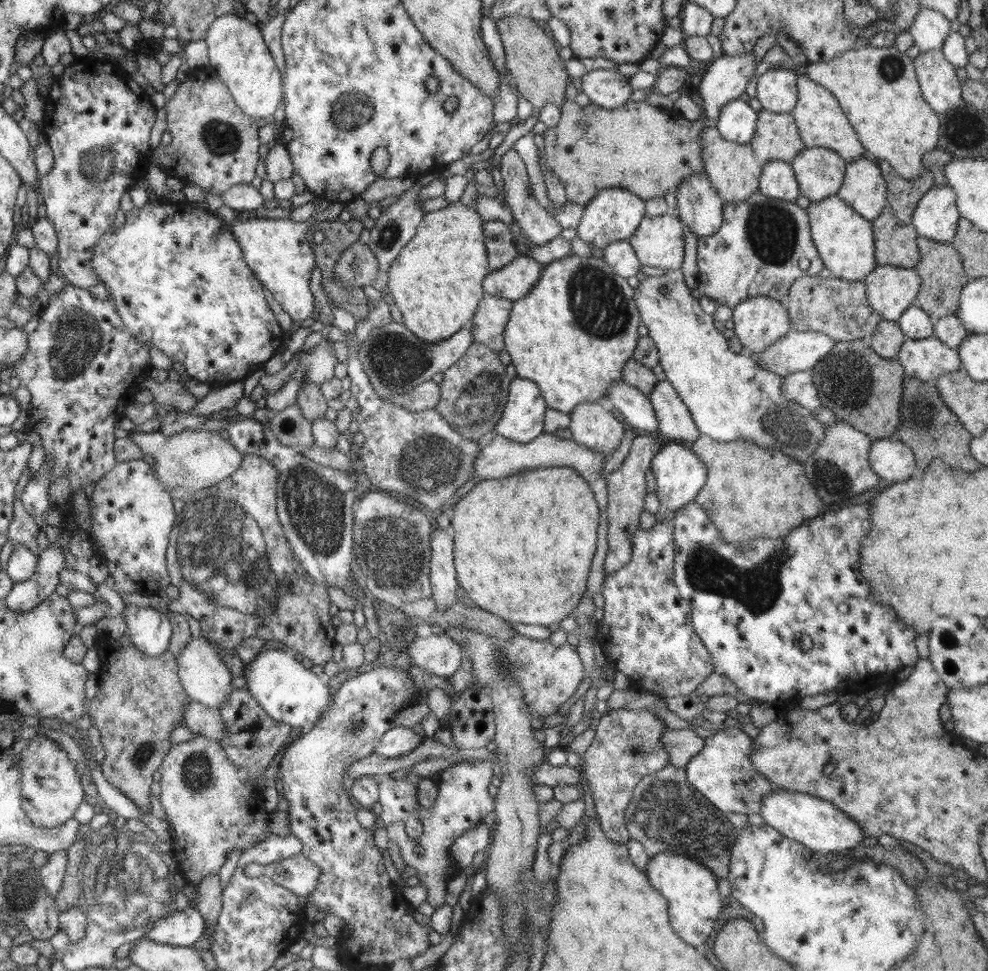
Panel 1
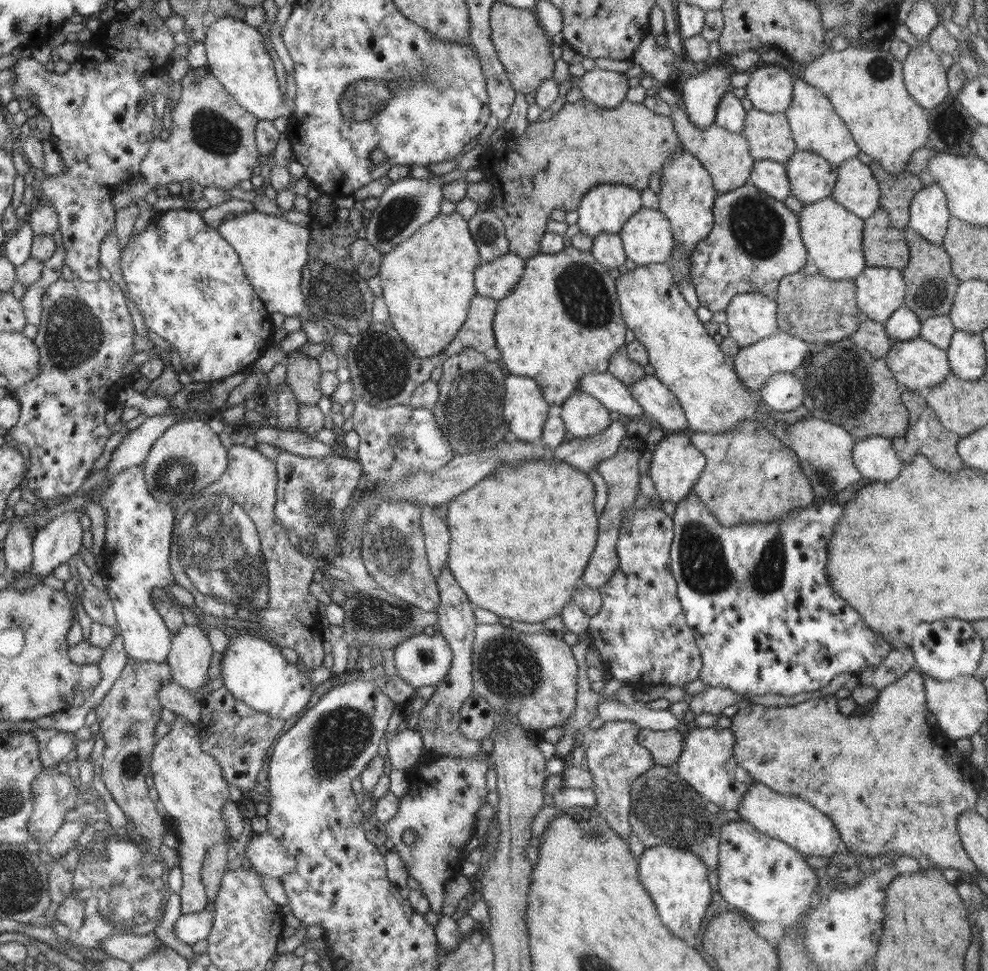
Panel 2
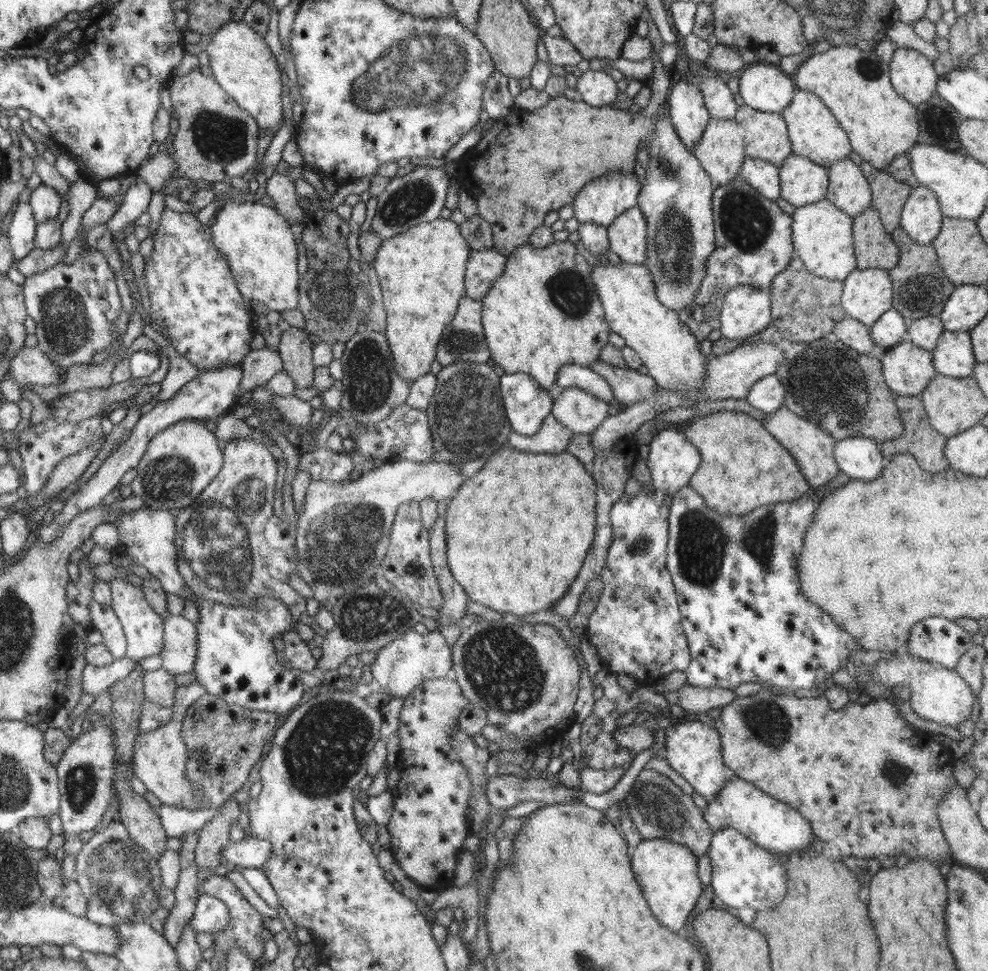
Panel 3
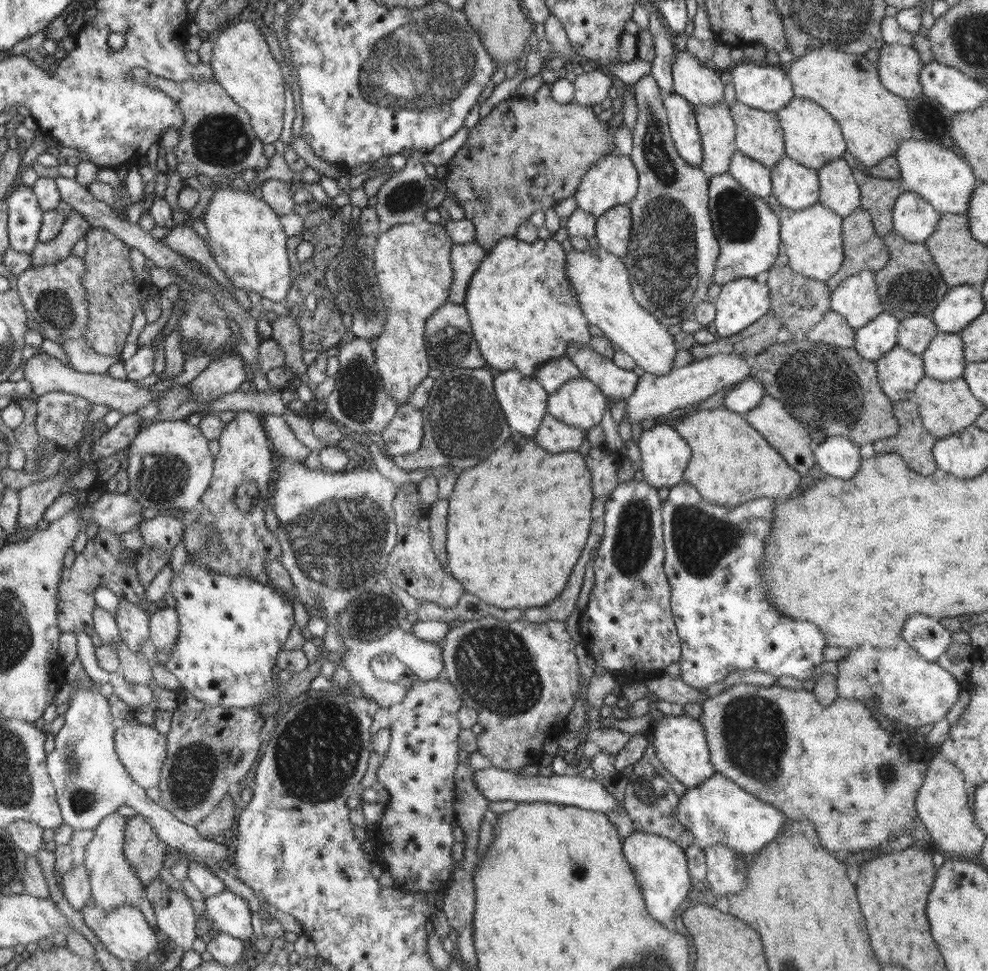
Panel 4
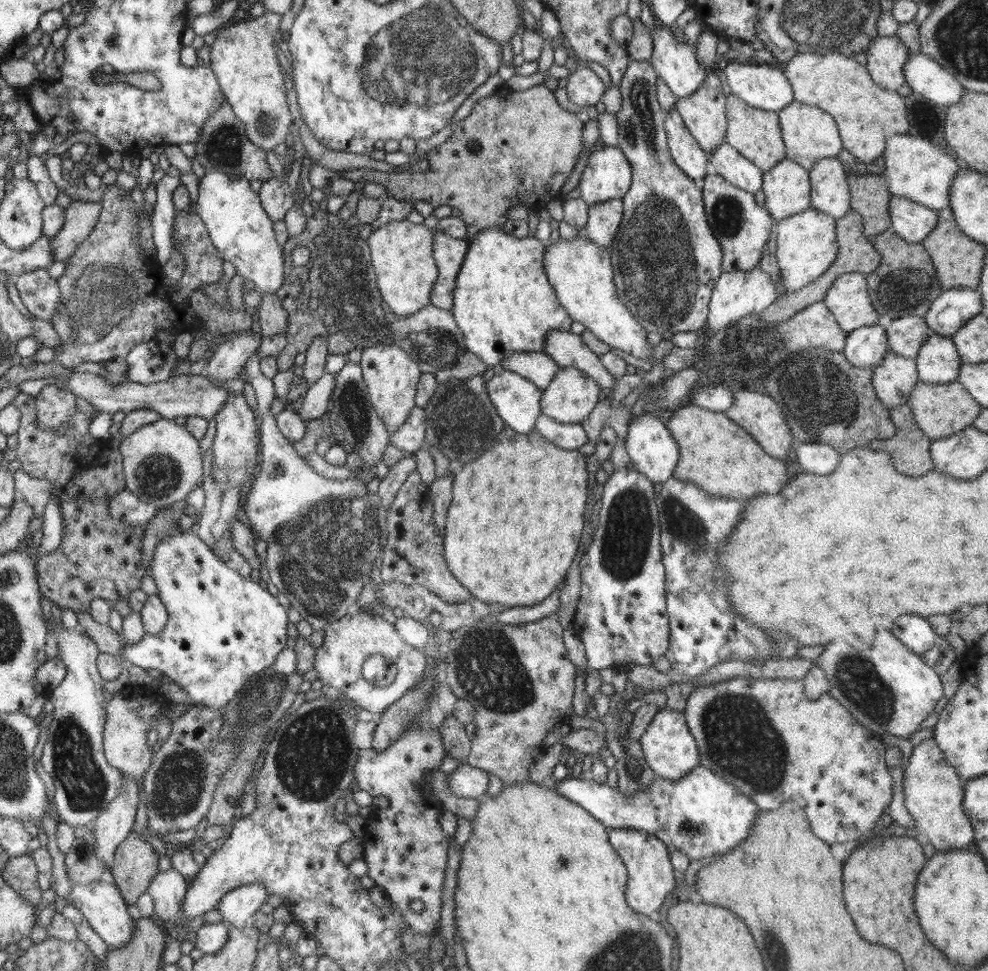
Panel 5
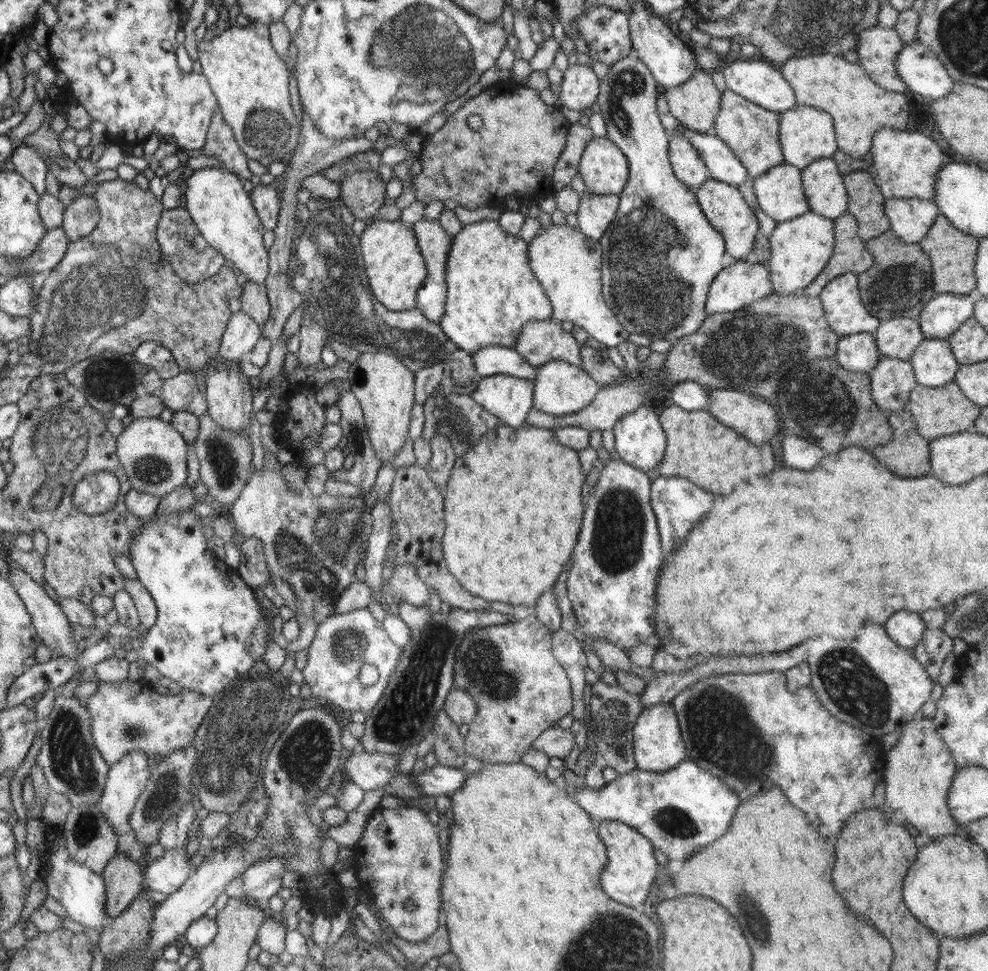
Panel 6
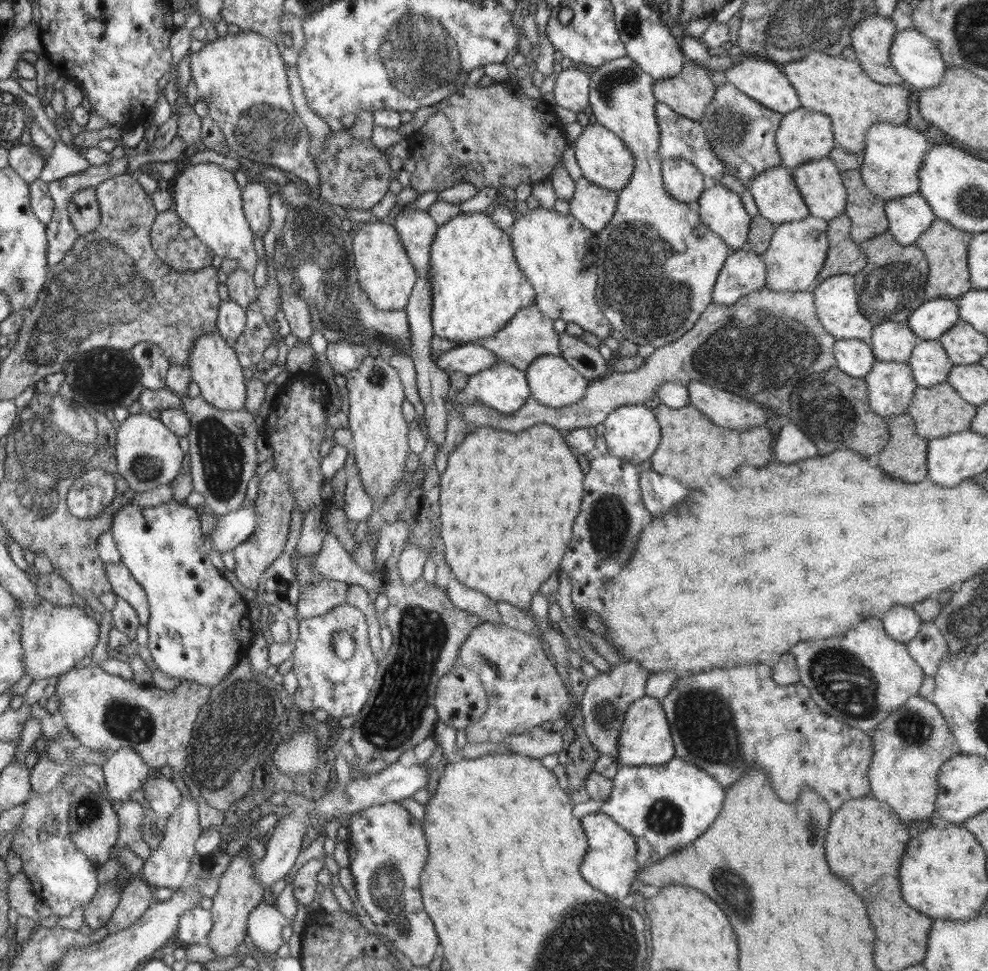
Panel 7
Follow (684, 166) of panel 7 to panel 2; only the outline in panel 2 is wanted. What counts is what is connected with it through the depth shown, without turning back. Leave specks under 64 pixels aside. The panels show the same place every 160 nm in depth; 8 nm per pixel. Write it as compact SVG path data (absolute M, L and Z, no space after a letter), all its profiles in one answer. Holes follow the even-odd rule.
M720 62L710 70L699 74L688 74L684 79L681 92L682 104L690 123L698 128L706 128L717 119L718 107L724 94L732 92L731 77L733 68Z

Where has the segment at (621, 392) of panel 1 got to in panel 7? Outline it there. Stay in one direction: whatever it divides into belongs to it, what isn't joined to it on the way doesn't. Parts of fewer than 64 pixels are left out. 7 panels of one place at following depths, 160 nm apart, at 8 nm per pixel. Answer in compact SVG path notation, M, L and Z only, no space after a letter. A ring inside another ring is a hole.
M466 343L444 352L435 363L438 368L447 373L451 370L457 370L467 375L473 375L490 368L492 364L498 361L500 361L499 358L492 351L474 343Z

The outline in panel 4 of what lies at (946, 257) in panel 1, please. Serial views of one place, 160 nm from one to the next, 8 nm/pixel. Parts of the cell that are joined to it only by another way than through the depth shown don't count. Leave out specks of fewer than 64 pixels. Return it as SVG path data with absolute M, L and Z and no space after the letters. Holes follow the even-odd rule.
M896 231L884 235L883 243L889 250L889 261L884 268L875 271L877 293L883 312L898 319L911 316L932 316L932 311L949 289L944 282L928 247L924 243L913 243L900 236Z

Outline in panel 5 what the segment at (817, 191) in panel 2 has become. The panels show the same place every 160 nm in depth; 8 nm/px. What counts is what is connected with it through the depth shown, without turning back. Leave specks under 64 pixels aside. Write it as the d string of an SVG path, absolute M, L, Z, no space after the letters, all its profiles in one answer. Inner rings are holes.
M788 158L763 172L765 210L773 220L784 219L811 207L809 169Z

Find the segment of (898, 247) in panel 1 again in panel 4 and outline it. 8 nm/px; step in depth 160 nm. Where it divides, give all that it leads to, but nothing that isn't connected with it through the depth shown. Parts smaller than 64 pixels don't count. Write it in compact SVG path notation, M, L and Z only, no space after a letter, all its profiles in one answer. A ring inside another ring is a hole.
M861 207L856 208L850 216L843 218L844 260L840 270L826 281L834 289L846 277L857 272L877 271L886 266L890 255L882 237L876 234L870 213Z

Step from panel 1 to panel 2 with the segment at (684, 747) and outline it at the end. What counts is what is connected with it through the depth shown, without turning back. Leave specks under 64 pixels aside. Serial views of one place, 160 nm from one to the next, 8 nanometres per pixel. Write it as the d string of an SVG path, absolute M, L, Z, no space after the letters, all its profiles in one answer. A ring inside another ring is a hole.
M641 728L636 740L640 746L647 748L656 765L670 767L676 764L684 748L683 733L680 729L653 731Z

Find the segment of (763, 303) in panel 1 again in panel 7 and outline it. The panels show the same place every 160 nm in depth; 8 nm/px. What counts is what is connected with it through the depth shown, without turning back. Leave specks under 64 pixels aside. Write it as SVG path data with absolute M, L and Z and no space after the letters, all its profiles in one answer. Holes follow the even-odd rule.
M732 250L720 269L712 291L716 304L731 305L743 296L766 287L766 267L755 251Z

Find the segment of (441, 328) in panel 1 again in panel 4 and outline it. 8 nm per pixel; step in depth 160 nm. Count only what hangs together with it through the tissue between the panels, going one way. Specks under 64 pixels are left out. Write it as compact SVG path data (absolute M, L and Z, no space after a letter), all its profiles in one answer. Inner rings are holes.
M420 220L417 224L391 226L376 237L373 261L381 296L387 308L387 319L383 333L376 339L374 357L384 390L399 406L408 402L414 389L428 376L432 367L432 358L425 339L425 324L429 316L447 301L453 281L451 248L454 242L449 237L444 223L431 224L425 220Z

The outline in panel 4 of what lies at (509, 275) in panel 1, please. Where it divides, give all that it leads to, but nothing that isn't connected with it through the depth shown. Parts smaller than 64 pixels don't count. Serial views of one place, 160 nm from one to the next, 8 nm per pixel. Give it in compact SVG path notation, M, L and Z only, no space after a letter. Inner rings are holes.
M476 241L456 244L451 248L451 265L453 281L447 298L448 302L463 304L468 281L473 272L476 272L480 261L485 257L487 249Z

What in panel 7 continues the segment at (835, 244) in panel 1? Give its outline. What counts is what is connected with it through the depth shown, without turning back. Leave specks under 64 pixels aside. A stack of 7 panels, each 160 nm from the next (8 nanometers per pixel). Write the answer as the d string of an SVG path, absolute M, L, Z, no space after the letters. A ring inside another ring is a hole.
M810 214L802 220L775 225L770 244L762 255L766 267L766 287L776 292L806 292L812 290L817 284L816 277L820 270L822 270L827 257L827 230L827 220L817 218Z

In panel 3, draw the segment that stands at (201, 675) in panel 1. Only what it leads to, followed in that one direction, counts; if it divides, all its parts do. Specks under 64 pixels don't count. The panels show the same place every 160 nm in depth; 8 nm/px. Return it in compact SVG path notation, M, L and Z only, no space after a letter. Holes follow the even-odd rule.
M184 616L164 618L164 646L159 654L170 674L190 673L196 660L198 631Z

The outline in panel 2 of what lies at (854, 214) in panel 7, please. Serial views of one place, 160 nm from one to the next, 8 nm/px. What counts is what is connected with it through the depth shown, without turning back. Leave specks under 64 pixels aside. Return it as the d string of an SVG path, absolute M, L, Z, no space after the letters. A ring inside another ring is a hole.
M874 160L869 167L879 184L880 206L889 215L891 225L897 229L906 228L909 224L911 200L924 187L923 182L906 170L890 174Z

